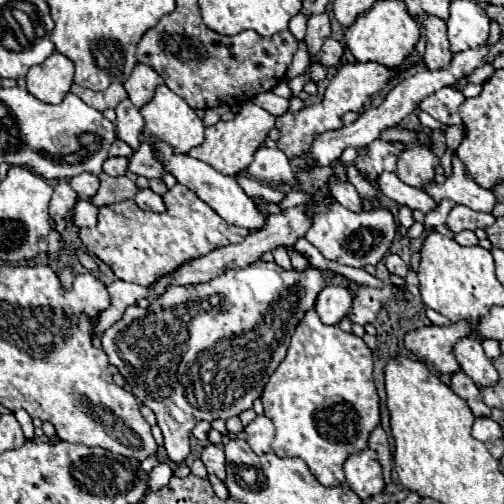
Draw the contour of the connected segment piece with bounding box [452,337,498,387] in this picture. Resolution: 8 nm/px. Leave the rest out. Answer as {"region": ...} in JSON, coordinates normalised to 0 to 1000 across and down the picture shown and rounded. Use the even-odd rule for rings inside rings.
{"region":[[[917,669],[913,677],[905,677],[905,685],[897,688],[905,716],[913,720],[917,736],[948,764],[980,764],[988,756],[988,740],[980,732],[980,724],[972,720],[972,712],[964,708],[956,685],[944,673],[933,669]]]}

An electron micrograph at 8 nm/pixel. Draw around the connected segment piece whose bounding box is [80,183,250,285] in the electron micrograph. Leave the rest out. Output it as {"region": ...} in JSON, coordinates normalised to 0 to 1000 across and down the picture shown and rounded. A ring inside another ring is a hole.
{"region":[[[357,363],[329,379],[325,403],[325,423],[282,419],[266,399],[198,411],[190,450],[159,454],[159,474],[171,498],[202,514],[234,554],[298,565],[361,522],[413,506],[433,490],[476,482],[496,462],[492,454],[452,446],[417,407]]]}

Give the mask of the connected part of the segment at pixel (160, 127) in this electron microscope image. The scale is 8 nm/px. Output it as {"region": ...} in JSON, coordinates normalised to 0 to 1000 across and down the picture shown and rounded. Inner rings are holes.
{"region":[[[317,169],[310,177],[306,196],[298,204],[290,204],[278,216],[278,224],[286,232],[286,280],[298,288],[302,288],[302,276],[313,276],[321,284],[333,284],[345,296],[345,304],[373,304],[381,292],[405,284],[409,252],[405,252],[401,236],[385,224],[385,216],[361,192],[353,192],[329,169]]]}

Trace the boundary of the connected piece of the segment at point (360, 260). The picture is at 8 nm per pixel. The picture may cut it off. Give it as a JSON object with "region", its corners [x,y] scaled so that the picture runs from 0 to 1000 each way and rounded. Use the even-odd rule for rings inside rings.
{"region":[[[659,399],[651,407],[651,419],[639,407],[619,411],[619,450],[607,462],[607,474],[647,510],[659,518],[671,518],[679,526],[694,530],[722,530],[726,522],[746,526],[778,486],[778,474],[786,466],[782,431],[762,411],[726,411],[718,423],[698,423],[694,415],[679,411],[671,399]]]}

